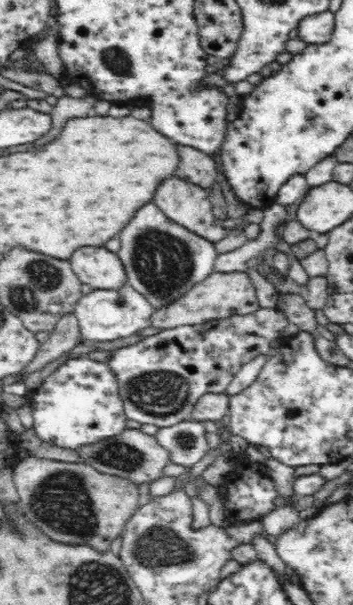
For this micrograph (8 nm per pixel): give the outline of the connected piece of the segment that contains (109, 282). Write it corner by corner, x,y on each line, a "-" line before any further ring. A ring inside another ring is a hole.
83,248
69,260
82,284
89,284
94,289
121,289
128,280
119,255
105,248

